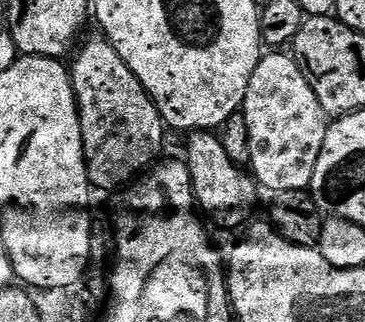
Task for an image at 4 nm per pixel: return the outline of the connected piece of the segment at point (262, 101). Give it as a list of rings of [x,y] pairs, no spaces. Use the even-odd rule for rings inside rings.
[[[269,51],[262,56],[255,67],[255,75],[251,75],[251,83],[247,87],[243,112],[247,119],[247,135],[251,138],[251,159],[248,168],[262,190],[270,189],[270,194],[287,191],[308,190],[311,179],[315,175],[315,163],[319,163],[319,151],[323,151],[323,139],[327,135],[329,125],[319,99],[315,99],[315,91],[311,91],[311,83],[303,75],[293,58],[287,58],[276,51]]]

